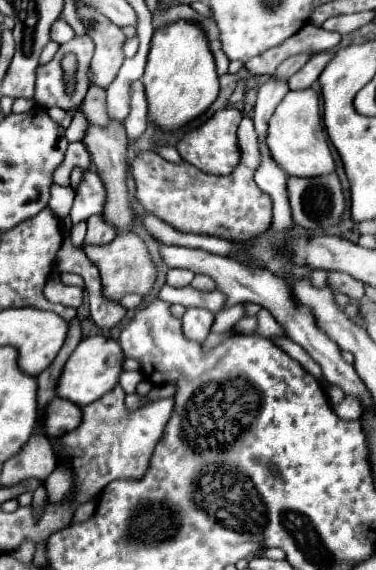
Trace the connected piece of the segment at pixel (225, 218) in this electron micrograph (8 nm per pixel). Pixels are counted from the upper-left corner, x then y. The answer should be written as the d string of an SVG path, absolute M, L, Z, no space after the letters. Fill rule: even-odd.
M243 118L239 124L239 146L241 146L241 164L239 168L235 168L229 176L209 176L203 174L199 168L191 166L189 162L181 162L181 164L173 164L163 160L161 156L157 156L151 150L139 152L131 162L129 162L129 174L135 180L135 198L137 202L151 214L155 214L157 218L161 218L163 222L167 222L169 226L173 226L179 232L189 232L189 234L209 234L209 236L219 236L219 238L227 238L233 242L249 242L253 238L257 238L259 234L263 234L269 228L269 220L271 220L271 200L269 196L265 196L255 180L255 168L257 168L257 134L253 130L253 120L251 118Z

